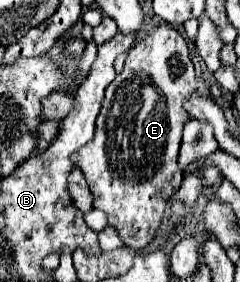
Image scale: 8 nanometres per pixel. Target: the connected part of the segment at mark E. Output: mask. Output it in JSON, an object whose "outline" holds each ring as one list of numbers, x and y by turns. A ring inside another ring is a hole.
{"outline":[[170,24,154,26,140,42,132,46,124,70,106,88,106,98,96,118,94,138,82,146,78,154,74,154,74,166,86,174,86,182,94,198,94,208,106,214,108,224,116,228,126,248,142,250,152,242,162,222,166,200,182,186,182,170,178,170,178,148,182,128,190,118,182,104,192,92,196,92,196,76,186,40]]}

